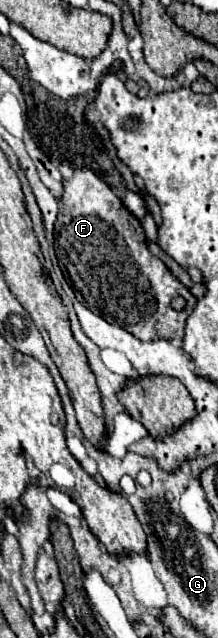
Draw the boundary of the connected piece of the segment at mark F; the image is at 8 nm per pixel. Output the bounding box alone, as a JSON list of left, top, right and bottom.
[54,168,196,340]

